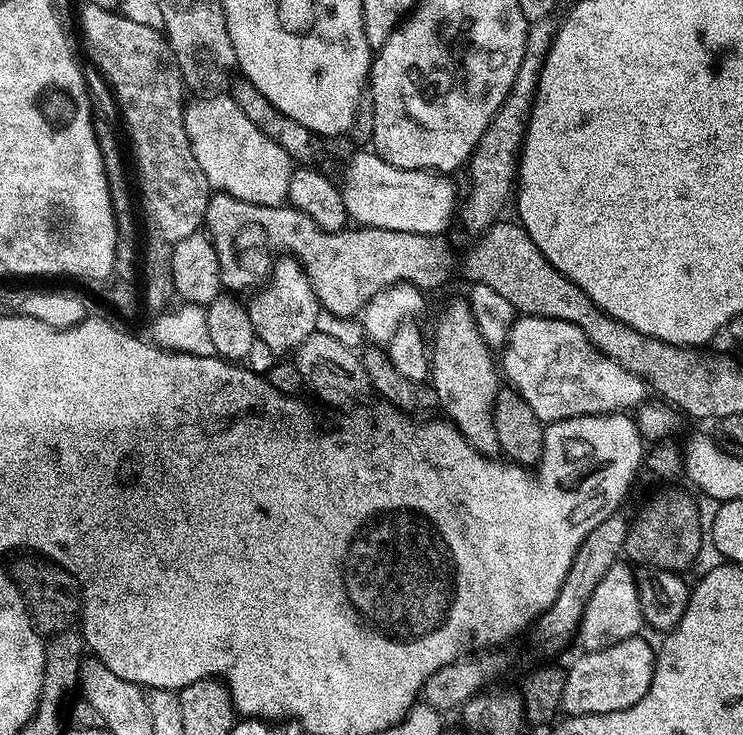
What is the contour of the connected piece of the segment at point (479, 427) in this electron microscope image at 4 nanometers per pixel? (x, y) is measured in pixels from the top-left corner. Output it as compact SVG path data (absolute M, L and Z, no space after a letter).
M467 299L452 300L444 308L440 321L436 324L436 344L430 348L430 385L436 391L439 407L444 407L443 415L468 439L484 456L495 457L501 451L498 432L495 429L494 406L502 387L502 372L492 361L493 349L482 338L478 322Z

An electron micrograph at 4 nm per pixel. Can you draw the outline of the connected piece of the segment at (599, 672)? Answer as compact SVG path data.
M643 635L631 636L610 647L584 652L567 669L567 685L561 707L567 715L591 716L628 709L647 694L652 685L656 652Z

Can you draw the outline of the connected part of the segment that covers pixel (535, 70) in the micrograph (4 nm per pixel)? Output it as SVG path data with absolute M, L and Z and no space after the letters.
M555 19L534 20L529 23L526 46L522 54L522 62L518 66L518 74L502 102L502 106L494 114L490 126L482 134L476 149L466 161L468 172L468 193L463 193L462 203L458 208L458 220L475 234L483 234L501 219L500 211L504 203L509 203L518 179L518 161L524 147L524 131L528 129L528 116L532 112L532 103L536 100L536 87L542 74L542 66L546 62L546 54L550 50L553 38L556 37L558 24Z

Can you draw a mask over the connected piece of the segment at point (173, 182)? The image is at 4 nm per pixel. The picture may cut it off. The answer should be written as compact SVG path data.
M85 3L80 12L80 32L84 35L84 48L92 59L92 64L108 79L110 87L116 91L116 104L120 107L120 116L128 127L128 136L132 139L132 152L136 155L136 172L140 175L140 196L144 199L144 208L148 211L150 224L160 224L164 236L187 238L201 229L208 205L210 189L198 158L190 146L186 134L184 106L186 103L186 85L180 76L180 69L163 31L151 29L148 25L134 22L120 10L103 8Z

